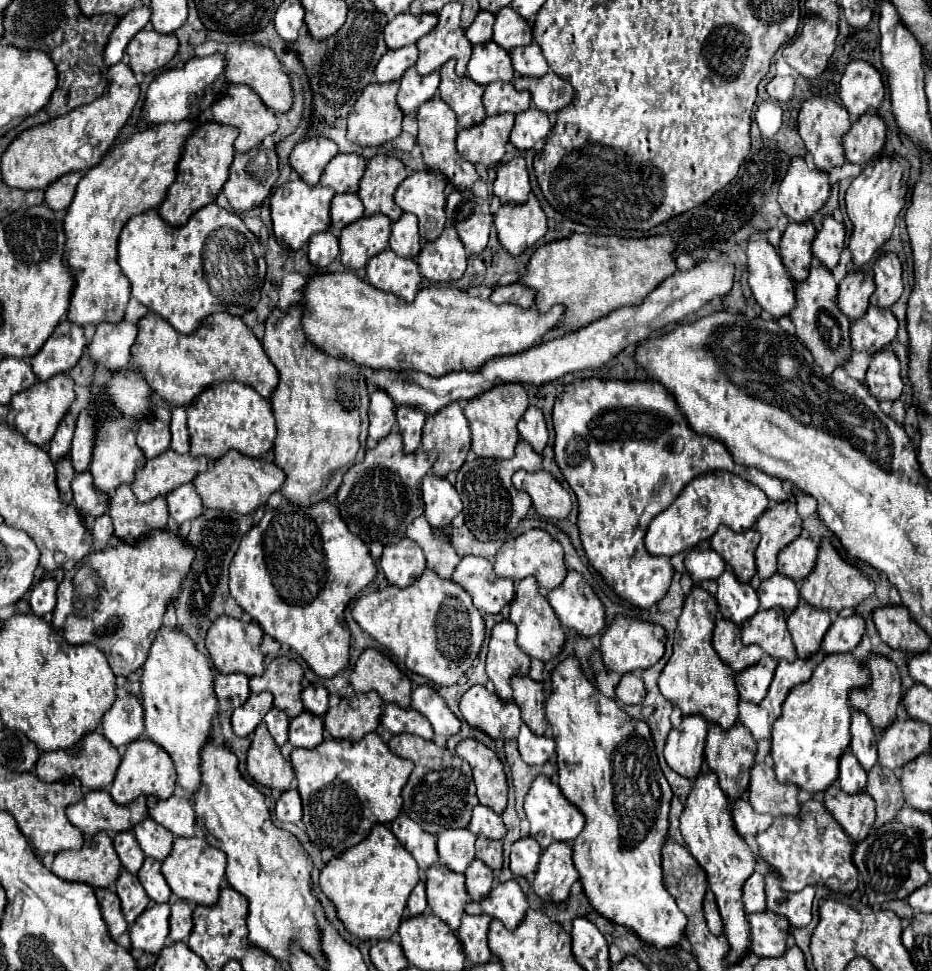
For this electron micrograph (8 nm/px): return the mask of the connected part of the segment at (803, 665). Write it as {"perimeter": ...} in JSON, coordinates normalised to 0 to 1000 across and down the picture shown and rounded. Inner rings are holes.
{"perimeter":[[[853,680],[853,682],[836,682],[834,690],[832,690],[832,698],[825,706],[823,719],[819,719],[819,723],[814,725],[817,729],[821,729],[825,733],[825,744],[832,744],[834,737],[838,735],[838,725],[844,719],[844,715],[849,713],[849,709],[853,709],[855,704],[862,704],[870,698],[874,680]]]}

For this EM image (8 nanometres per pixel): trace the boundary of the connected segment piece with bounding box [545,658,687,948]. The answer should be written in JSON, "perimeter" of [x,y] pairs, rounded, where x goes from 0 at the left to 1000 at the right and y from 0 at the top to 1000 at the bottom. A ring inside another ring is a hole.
{"perimeter":[[[608,678],[593,692],[591,715],[585,721],[585,737],[598,766],[598,795],[604,820],[628,840],[628,853],[617,863],[615,888],[632,931],[653,950],[673,954],[703,976],[729,976],[735,964],[735,941],[711,912],[709,873],[718,853],[718,826],[722,816],[711,801],[701,772],[698,752],[692,744],[673,737],[660,721],[645,715],[623,692],[619,678]]]}

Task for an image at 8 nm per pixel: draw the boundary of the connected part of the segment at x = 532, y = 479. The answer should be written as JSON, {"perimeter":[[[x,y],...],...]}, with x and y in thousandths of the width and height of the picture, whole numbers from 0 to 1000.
{"perimeter":[[[557,484],[550,490],[550,501],[570,511],[578,531],[604,536],[613,527],[615,517],[611,507],[587,484],[578,484],[572,488]]]}

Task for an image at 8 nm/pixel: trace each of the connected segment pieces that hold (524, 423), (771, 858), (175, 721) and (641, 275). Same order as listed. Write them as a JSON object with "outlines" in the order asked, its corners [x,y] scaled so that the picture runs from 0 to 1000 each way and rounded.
{"outlines":[[[[568,418],[561,426],[561,430],[557,433],[555,443],[557,443],[557,451],[568,455],[576,468],[583,465],[583,461],[587,459],[587,453],[589,453],[589,445],[587,445],[587,437],[585,437],[585,430],[578,420]]],[[[866,824],[857,834],[857,857],[849,863],[838,861],[838,849],[842,842],[832,842],[829,851],[810,861],[812,882],[838,902],[838,915],[842,919],[857,919],[864,912],[887,912],[898,921],[913,921],[920,915],[920,894],[913,886],[913,865],[900,853],[896,842],[885,834],[883,826]]],[[[171,647],[160,676],[151,688],[151,725],[156,735],[156,756],[183,779],[190,807],[205,818],[214,812],[214,777],[226,758],[226,744],[233,737],[229,715],[229,692],[222,678],[207,665],[205,657],[190,649]]],[[[615,241],[613,245],[578,253],[565,274],[565,282],[559,286],[563,292],[555,288],[544,295],[533,295],[527,303],[527,311],[546,311],[561,317],[570,317],[574,313],[574,303],[578,301],[578,319],[587,321],[591,315],[604,313],[604,336],[630,336],[662,317],[688,313],[698,299],[703,299],[714,286],[718,286],[726,278],[722,264],[724,249],[718,243],[664,245]]]]}

